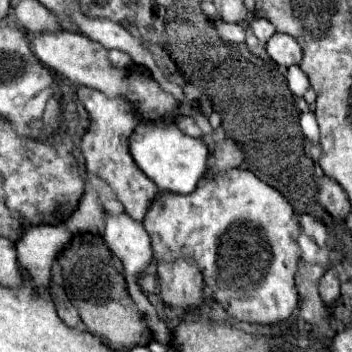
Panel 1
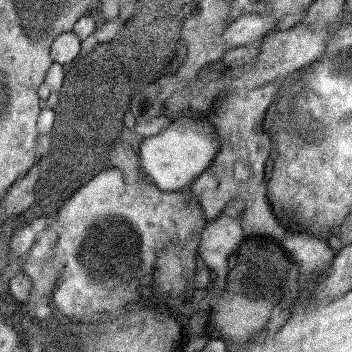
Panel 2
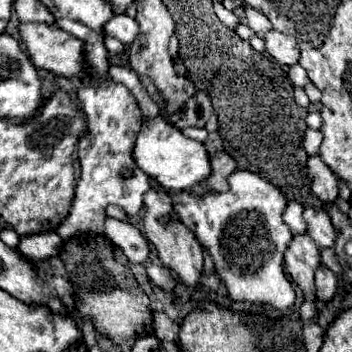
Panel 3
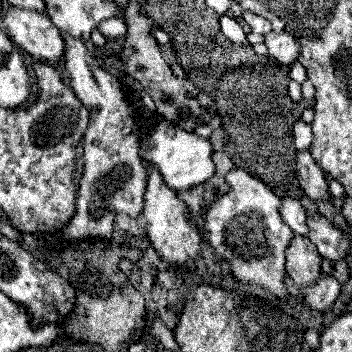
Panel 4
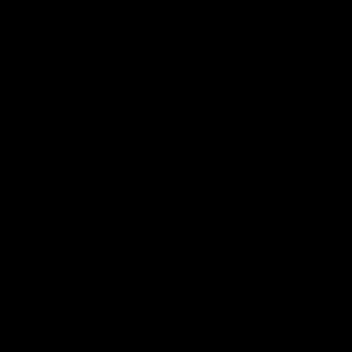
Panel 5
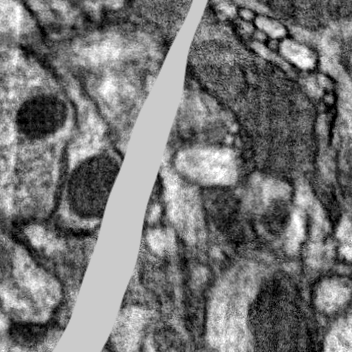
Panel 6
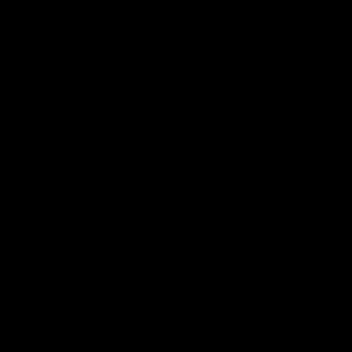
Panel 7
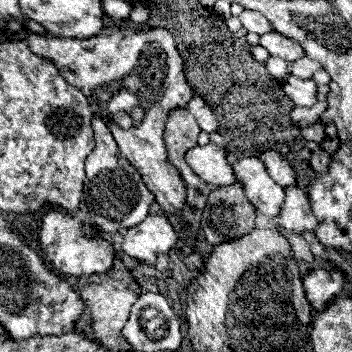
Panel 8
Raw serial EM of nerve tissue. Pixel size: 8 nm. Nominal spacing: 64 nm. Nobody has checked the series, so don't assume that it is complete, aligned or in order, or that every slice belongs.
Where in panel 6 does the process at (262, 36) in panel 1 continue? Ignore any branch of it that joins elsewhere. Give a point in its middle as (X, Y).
(271, 27)

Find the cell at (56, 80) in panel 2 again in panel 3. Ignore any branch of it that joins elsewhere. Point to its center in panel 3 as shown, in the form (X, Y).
(298, 76)

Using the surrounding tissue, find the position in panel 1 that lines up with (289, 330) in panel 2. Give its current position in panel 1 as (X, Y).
(59, 329)

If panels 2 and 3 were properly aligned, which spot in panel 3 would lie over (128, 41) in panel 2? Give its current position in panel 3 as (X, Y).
(214, 35)

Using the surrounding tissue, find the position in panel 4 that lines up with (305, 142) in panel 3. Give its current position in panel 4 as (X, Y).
(299, 144)

